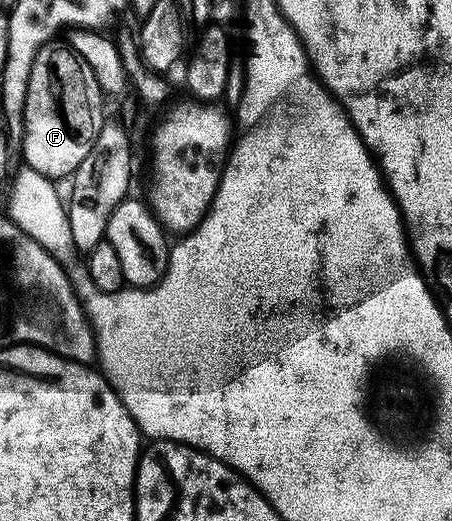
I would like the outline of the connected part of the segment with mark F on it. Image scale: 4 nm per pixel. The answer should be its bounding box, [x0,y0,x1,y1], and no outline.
[23,42,105,178]

